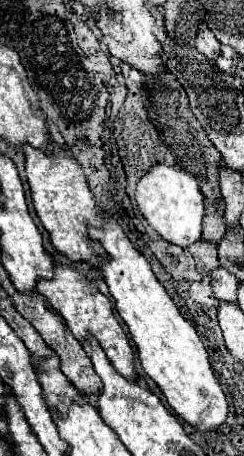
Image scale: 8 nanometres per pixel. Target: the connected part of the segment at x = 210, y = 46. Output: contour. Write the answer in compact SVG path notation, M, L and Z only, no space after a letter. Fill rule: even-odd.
M204 26L198 36L196 36L196 50L202 52L204 56L208 56L210 60L216 60L220 56L220 42L216 40L216 36Z

